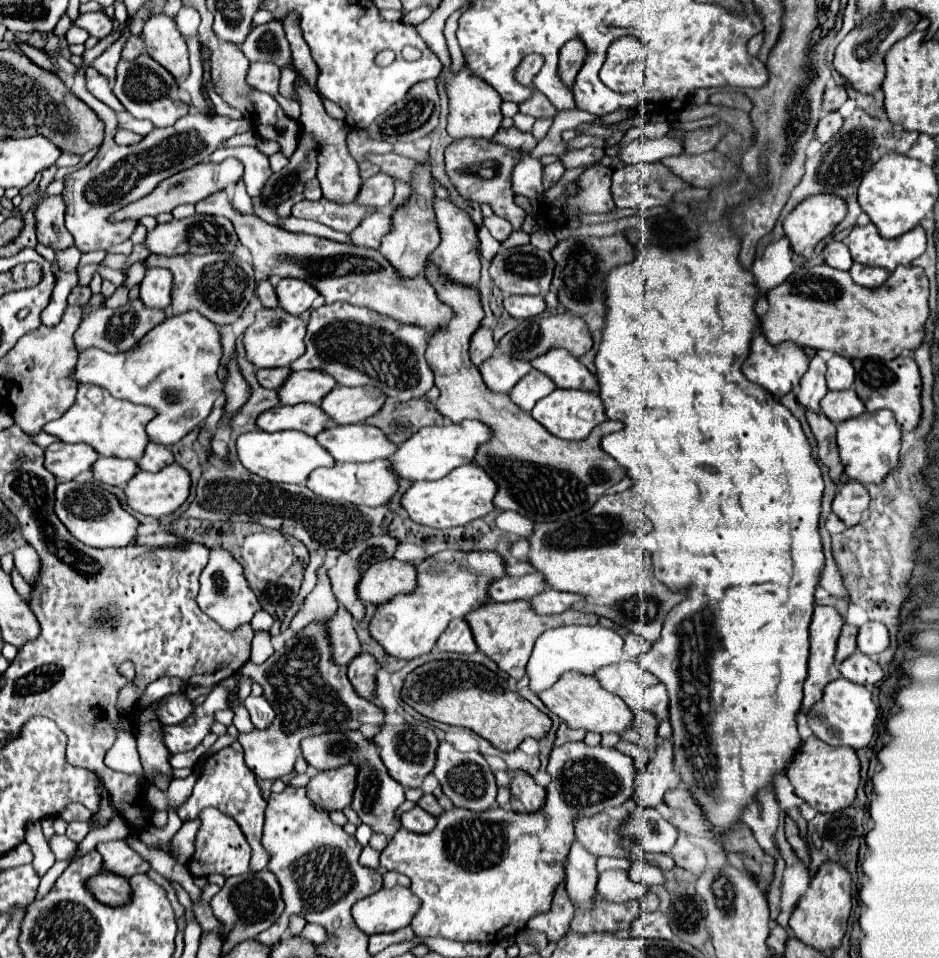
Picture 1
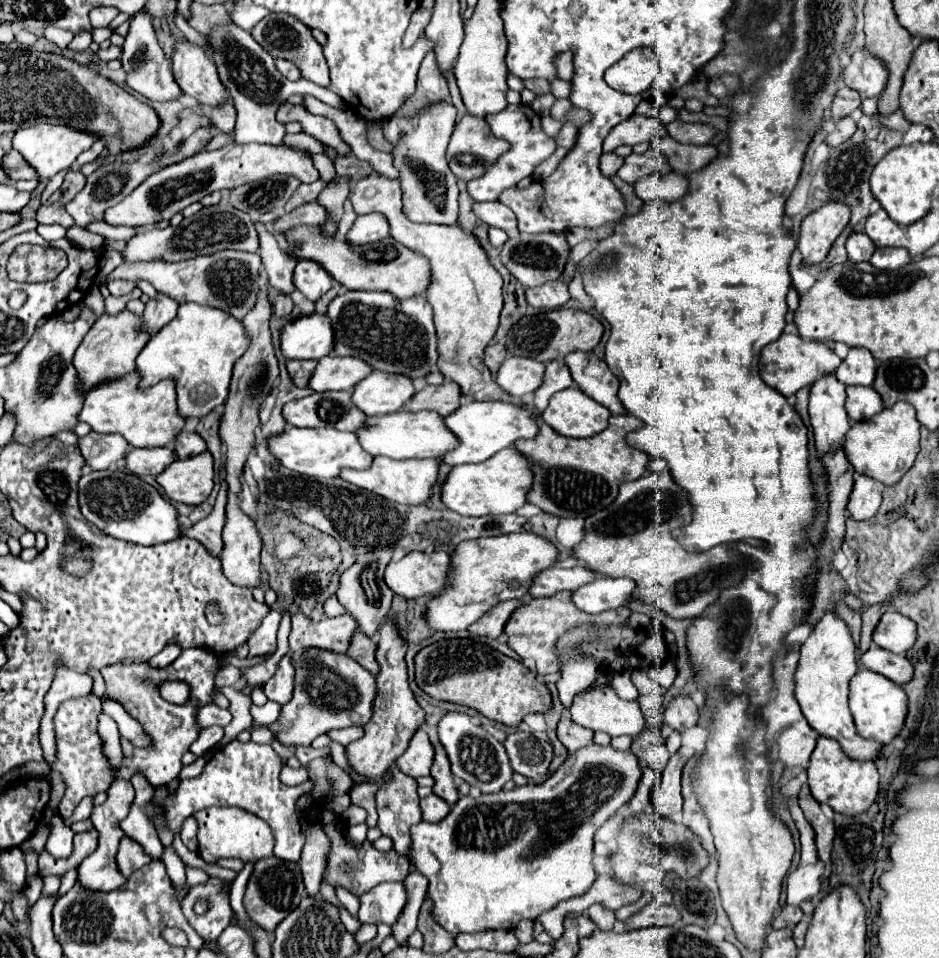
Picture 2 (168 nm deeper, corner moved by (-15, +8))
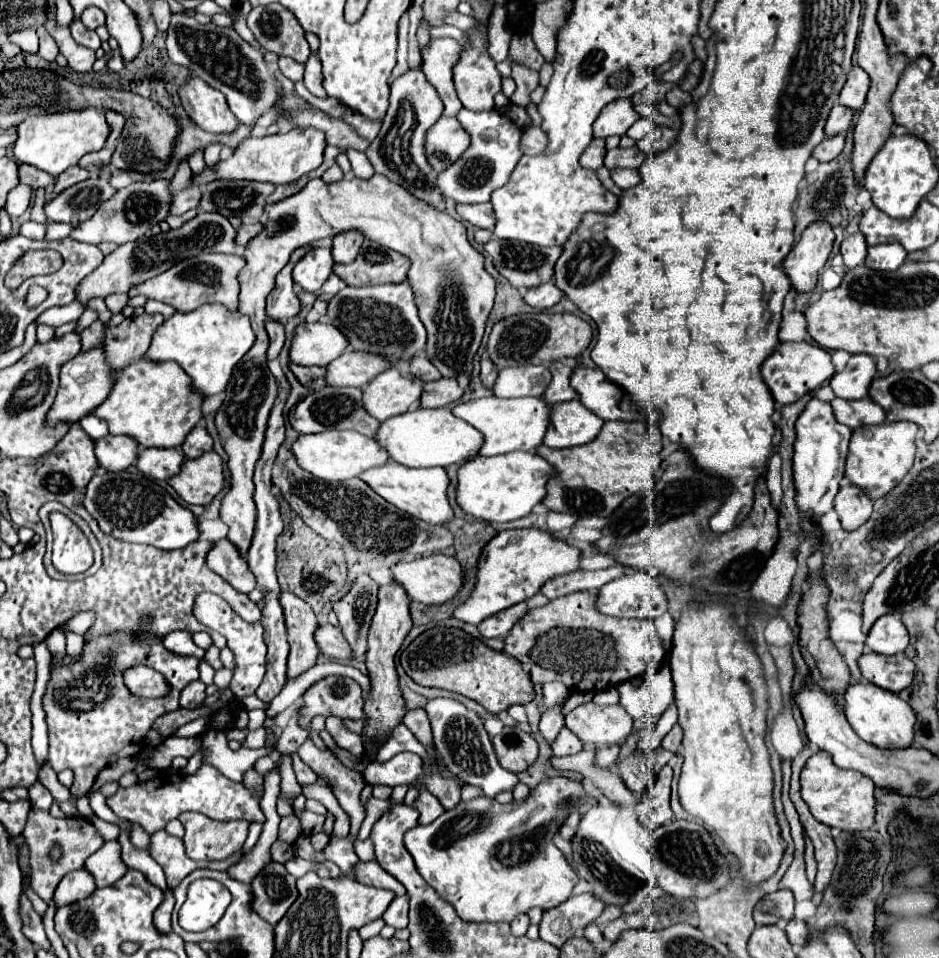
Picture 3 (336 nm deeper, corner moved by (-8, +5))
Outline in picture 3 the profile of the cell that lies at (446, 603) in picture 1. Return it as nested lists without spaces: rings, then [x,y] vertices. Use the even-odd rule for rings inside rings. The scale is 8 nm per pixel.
[[[541,529],[501,531],[483,547],[479,561],[477,561],[477,583],[475,583],[469,599],[453,611],[453,617],[459,621],[465,621],[465,623],[471,623],[471,625],[479,625],[489,615],[495,615],[515,603],[521,603],[521,601],[533,597],[549,579],[577,571],[577,569],[579,569],[579,549],[569,547],[567,543],[563,543],[559,539],[553,539],[547,531],[541,531]]]

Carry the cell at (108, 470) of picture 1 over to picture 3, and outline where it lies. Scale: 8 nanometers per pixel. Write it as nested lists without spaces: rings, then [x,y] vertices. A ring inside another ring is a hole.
[[[141,449],[137,457],[137,469],[151,479],[167,481],[179,473],[185,455],[181,449]]]

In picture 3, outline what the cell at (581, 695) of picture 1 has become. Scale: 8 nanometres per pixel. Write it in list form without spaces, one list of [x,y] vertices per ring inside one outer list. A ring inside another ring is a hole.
[[[583,703],[565,715],[565,725],[585,743],[625,743],[633,729],[633,717],[621,705]]]

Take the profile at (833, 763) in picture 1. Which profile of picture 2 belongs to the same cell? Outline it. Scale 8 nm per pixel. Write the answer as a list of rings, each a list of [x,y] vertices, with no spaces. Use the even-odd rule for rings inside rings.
[[[818,738],[818,744],[812,752],[810,764],[808,764],[808,786],[810,794],[814,796],[816,802],[828,804],[834,812],[846,814],[846,816],[856,816],[866,812],[876,796],[878,796],[878,770],[874,762],[856,762],[850,760],[836,742],[830,738]]]

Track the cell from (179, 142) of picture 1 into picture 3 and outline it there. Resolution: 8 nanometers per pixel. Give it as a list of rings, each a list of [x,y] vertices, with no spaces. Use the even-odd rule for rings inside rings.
[[[89,177],[87,181],[65,189],[53,201],[45,203],[45,215],[49,221],[79,225],[87,221],[115,193],[117,189],[107,179]]]

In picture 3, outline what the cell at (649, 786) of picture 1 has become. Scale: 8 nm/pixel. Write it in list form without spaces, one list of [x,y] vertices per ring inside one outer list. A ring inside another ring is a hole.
[[[665,765],[657,775],[655,785],[641,799],[639,819],[641,819],[641,825],[649,831],[661,827],[665,821],[669,821],[673,817],[673,811],[669,807],[671,777],[673,777],[673,771],[669,765]]]

